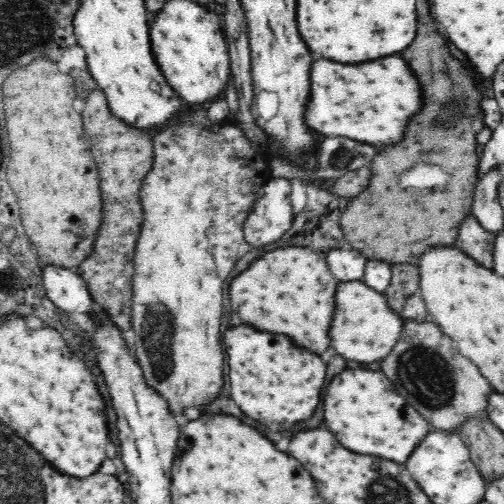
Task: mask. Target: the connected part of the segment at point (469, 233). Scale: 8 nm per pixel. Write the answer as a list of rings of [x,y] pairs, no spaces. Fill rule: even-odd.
[[[471,215],[464,218],[457,234],[458,250],[486,270],[493,270],[493,246],[495,236],[486,232]]]

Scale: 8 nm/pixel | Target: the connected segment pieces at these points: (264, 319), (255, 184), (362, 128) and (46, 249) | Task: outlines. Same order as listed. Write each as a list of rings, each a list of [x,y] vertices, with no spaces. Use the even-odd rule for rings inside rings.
[[[284,248],[254,262],[230,284],[230,302],[242,324],[270,334],[286,334],[296,346],[326,354],[332,350],[328,336],[336,308],[338,280],[330,274],[326,260],[310,248]]]
[[[206,107],[194,108],[196,112],[190,114],[186,120],[180,118],[180,122],[174,121],[172,126],[166,126],[164,132],[160,132],[154,138],[154,166],[151,174],[144,178],[140,190],[140,201],[144,207],[144,224],[140,230],[140,236],[135,248],[133,260],[133,297],[131,298],[132,318],[131,328],[134,329],[134,348],[136,360],[140,365],[144,382],[155,390],[166,402],[170,414],[182,416],[186,408],[204,408],[212,400],[216,400],[222,392],[224,386],[224,352],[222,350],[222,336],[220,336],[220,316],[222,316],[222,292],[224,292],[224,282],[228,280],[228,272],[232,272],[238,248],[242,244],[243,224],[246,217],[252,212],[264,184],[270,178],[270,168],[267,162],[266,151],[254,150],[247,139],[244,139],[244,132],[234,123],[210,122],[207,117]]]
[[[400,56],[366,64],[338,64],[316,60],[312,64],[312,96],[305,120],[308,127],[328,136],[346,136],[378,148],[390,148],[404,140],[408,122],[424,106],[420,80]]]
[[[42,55],[28,68],[26,66],[20,68],[6,80],[4,102],[6,102],[8,134],[12,140],[8,182],[20,200],[20,216],[27,240],[43,266],[76,271],[78,266],[92,254],[98,228],[102,224],[103,204],[100,202],[100,188],[98,188],[100,182],[98,168],[88,150],[90,146],[84,138],[86,132],[82,128],[83,120],[72,112],[76,92],[70,80],[72,80],[70,75],[58,72],[57,63]]]

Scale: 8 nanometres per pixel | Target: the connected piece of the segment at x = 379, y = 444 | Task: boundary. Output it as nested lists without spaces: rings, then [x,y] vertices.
[[[346,370],[324,392],[324,424],[338,442],[356,454],[372,454],[404,464],[412,450],[430,434],[430,424],[394,390],[382,372]]]

